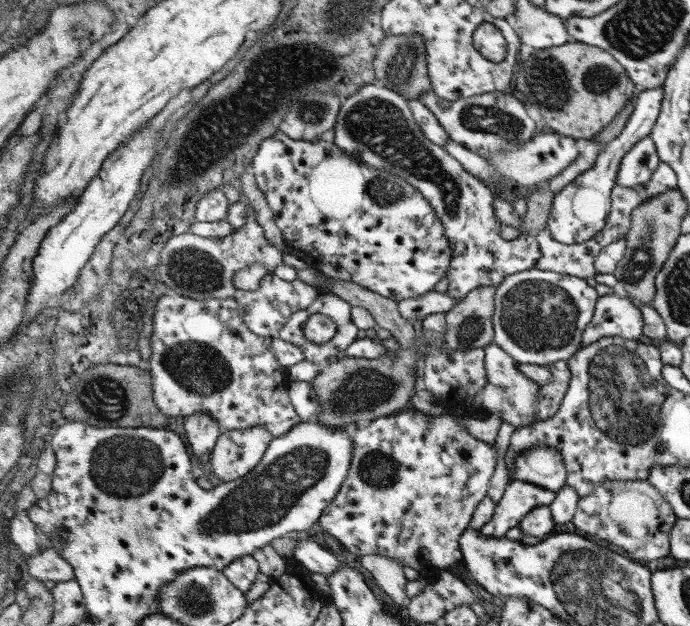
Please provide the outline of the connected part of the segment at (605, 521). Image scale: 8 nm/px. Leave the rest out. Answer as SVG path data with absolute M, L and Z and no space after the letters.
M607 480L600 482L589 496L583 497L572 523L576 531L607 540L635 560L657 560L669 556L669 533L674 520L668 502L647 480Z

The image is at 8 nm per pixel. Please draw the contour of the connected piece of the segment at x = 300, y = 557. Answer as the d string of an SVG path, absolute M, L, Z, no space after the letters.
M303 539L297 543L293 550L293 558L303 569L328 577L344 566L333 552L325 550L323 546L309 539Z

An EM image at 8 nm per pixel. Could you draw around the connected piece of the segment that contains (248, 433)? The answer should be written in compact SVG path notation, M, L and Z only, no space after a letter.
M252 426L243 430L224 431L215 449L208 455L213 474L223 483L243 478L246 474L250 474L266 457L267 450L270 449L272 441L272 432L267 430L265 426Z

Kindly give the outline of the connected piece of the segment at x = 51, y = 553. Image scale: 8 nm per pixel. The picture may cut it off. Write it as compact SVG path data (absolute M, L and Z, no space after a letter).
M53 547L47 552L30 555L27 563L30 576L40 581L52 580L56 583L71 579L77 580L73 566Z

